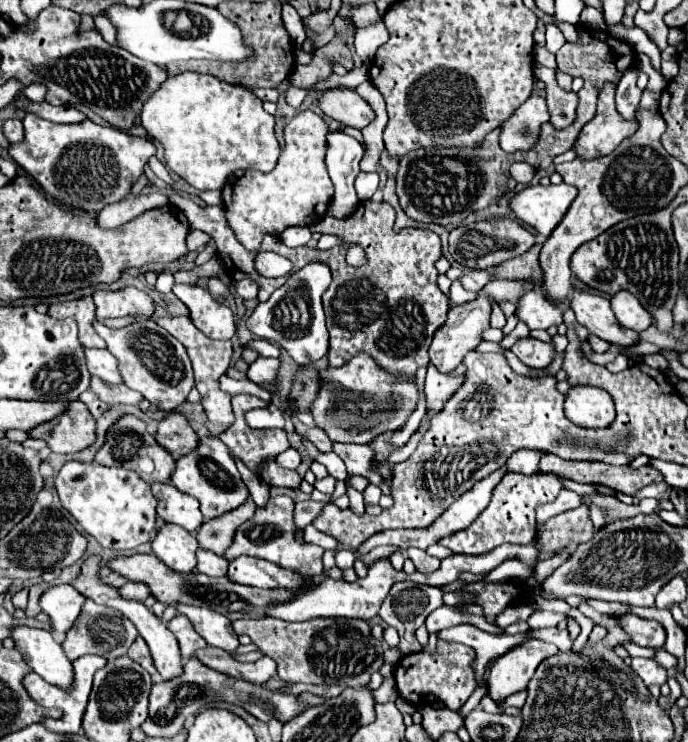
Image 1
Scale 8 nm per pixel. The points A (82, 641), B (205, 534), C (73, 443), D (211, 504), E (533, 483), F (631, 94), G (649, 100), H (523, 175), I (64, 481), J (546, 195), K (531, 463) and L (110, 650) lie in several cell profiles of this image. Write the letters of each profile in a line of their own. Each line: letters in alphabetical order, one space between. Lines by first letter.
A L
B
C
D
E
F
G
H
I
J
K

